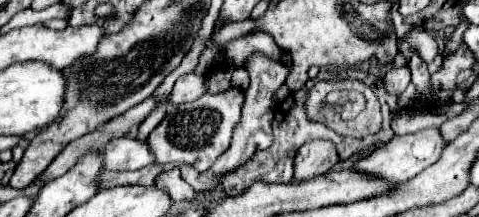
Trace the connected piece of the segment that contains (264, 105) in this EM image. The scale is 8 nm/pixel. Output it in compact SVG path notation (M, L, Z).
M252 53L246 61L244 61L244 69L250 75L250 87L246 89L246 101L242 107L242 119L234 129L232 135L232 143L226 149L226 153L222 153L222 157L218 157L218 161L212 165L210 171L206 173L198 173L194 167L190 165L182 165L182 179L186 183L190 183L194 187L194 191L208 191L218 187L218 177L222 177L222 173L232 171L234 167L242 165L242 161L250 159L254 155L254 151L264 150L270 147L273 142L273 133L271 124L274 119L274 91L286 81L288 77L288 67L282 61L274 61L270 57L266 57L264 53Z

